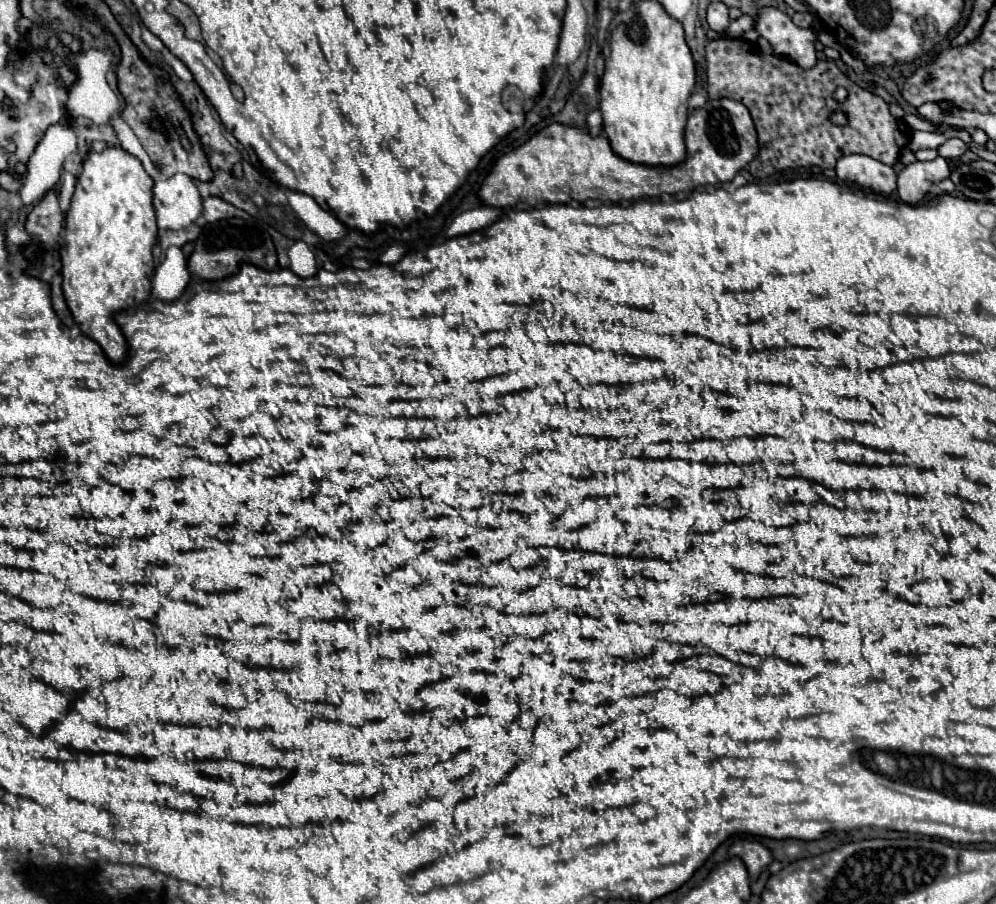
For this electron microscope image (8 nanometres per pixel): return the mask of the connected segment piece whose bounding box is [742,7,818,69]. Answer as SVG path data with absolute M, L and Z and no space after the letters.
M764 7L754 17L754 29L742 35L744 41L758 41L764 37L776 55L786 57L800 65L802 69L812 69L816 65L816 29L802 29L792 23L792 19L776 7Z

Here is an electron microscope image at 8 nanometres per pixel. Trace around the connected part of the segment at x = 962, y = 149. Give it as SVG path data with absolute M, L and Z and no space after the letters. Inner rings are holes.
M952 137L952 139L948 139L944 145L938 147L938 153L940 153L940 157L944 157L944 159L958 159L960 155L966 153L966 149L968 149L968 145L966 145L964 141L960 141L958 137Z

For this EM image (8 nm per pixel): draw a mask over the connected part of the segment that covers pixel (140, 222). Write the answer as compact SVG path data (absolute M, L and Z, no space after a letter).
M106 147L100 153L90 149L60 239L62 291L68 309L74 319L84 319L82 333L96 341L112 363L122 363L128 355L126 339L112 319L114 313L146 301L152 287L152 251L158 235L152 187L154 181L140 159L122 147Z

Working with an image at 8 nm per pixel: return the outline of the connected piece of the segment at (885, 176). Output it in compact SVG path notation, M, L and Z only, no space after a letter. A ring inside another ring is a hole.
M864 155L842 157L836 165L836 175L846 183L856 183L880 195L892 195L896 189L894 169Z

